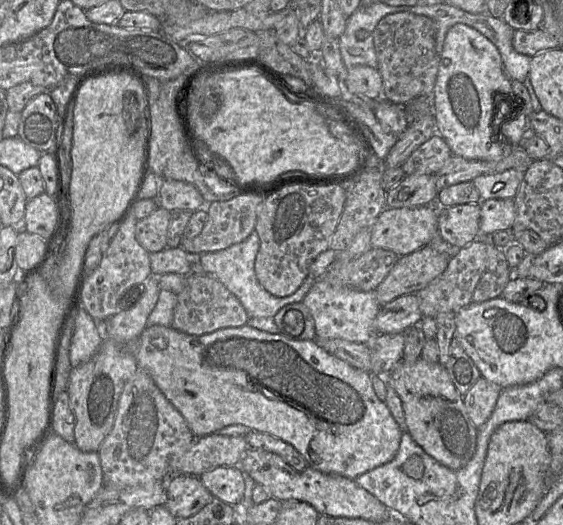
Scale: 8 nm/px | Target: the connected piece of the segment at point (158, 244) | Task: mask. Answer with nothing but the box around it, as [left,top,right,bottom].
[135,206,170,253]

